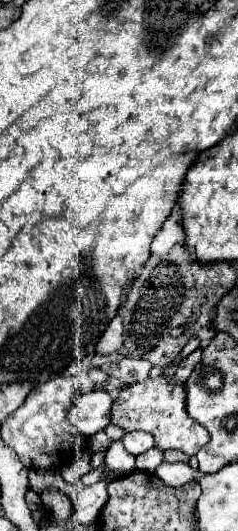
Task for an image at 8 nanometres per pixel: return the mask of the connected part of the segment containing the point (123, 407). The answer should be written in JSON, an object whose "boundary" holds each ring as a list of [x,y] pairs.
{"boundary":[[[159,376],[153,380],[125,386],[119,392],[117,400],[113,402],[111,422],[123,428],[125,432],[135,432],[135,430],[149,432],[155,438],[155,446],[159,450],[175,448],[185,452],[187,456],[193,456],[209,442],[209,432],[187,414],[185,404],[187,404],[185,384],[175,384],[167,376]]]}

